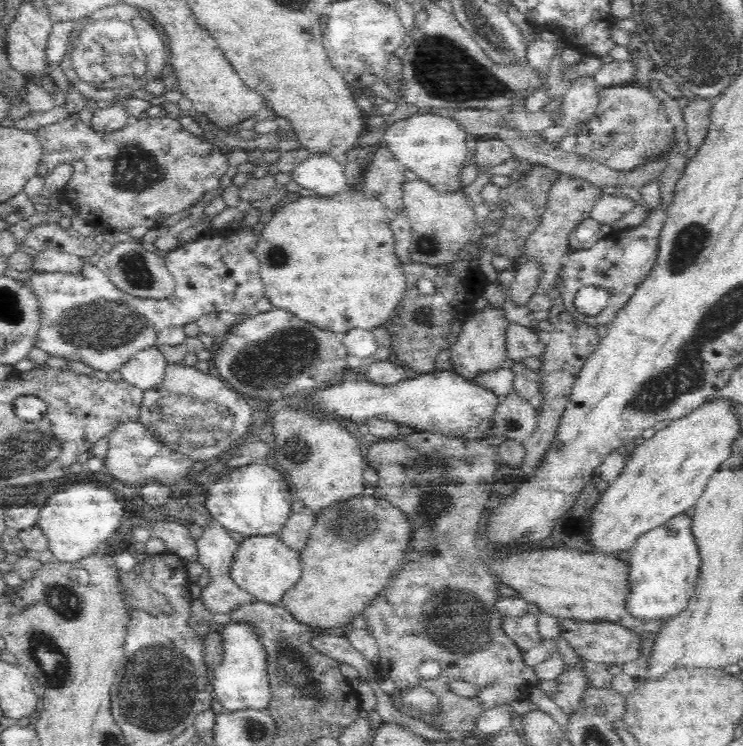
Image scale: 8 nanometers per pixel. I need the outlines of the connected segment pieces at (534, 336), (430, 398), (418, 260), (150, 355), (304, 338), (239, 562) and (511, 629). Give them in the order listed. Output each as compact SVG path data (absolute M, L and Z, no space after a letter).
M511 323L507 332L509 339L508 358L522 361L526 358L543 358L547 349L547 338L533 329Z
M439 372L408 377L398 384L390 386L374 385L368 390L368 384L356 374L356 382L342 382L340 386L334 386L318 392L316 402L331 413L340 414L344 418L352 418L355 423L366 421L374 416L382 420L394 421L402 430L426 430L445 435L483 435L483 428L492 425L492 412L496 408L496 395L464 378L455 372Z
M408 180L403 184L403 208L410 217L413 233L408 256L412 264L430 266L431 269L440 269L455 262L477 227L472 204L464 190L438 196L426 182Z
M157 347L141 350L120 369L122 380L144 390L153 389L161 383L167 368L166 360Z
M273 307L272 310L252 313L238 323L228 334L214 357L216 369L230 387L245 396L254 396L262 400L280 400L284 397L310 392L322 386L324 382L336 379L340 381L353 365L351 357L343 343L343 333L323 329L313 322L298 318L298 315Z
M256 534L246 537L235 551L228 570L230 580L250 593L256 601L277 604L282 594L293 587L301 574L298 551L286 546L277 534Z
M528 611L520 615L503 616L501 625L504 634L523 652L534 648L541 640L538 617Z

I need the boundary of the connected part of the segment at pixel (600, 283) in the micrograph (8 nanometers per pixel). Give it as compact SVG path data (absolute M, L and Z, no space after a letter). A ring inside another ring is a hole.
M673 200L669 206L662 204L656 209L651 209L646 220L639 226L624 231L613 231L598 241L598 244L593 248L574 252L564 266L564 270L561 270L560 275L562 285L564 285L562 297L564 297L566 308L572 316L578 316L578 320L588 323L594 329L607 328L608 330L614 318L617 317L617 312L628 305L634 294L638 292L638 288L646 282L649 274L655 270L658 264L658 254L661 250L661 234L666 228L666 222L669 221L668 212L672 205ZM586 286L604 288L610 294L608 308L598 316L580 315L573 305L578 290Z

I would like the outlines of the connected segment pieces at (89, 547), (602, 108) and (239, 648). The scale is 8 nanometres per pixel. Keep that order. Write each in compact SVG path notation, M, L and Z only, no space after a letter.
M76 484L47 498L46 506L39 510L37 525L48 537L53 560L73 563L90 557L105 540L115 534L118 526L128 516L130 509L122 502L114 492L94 484Z
M627 83L603 87L594 116L578 132L573 152L590 156L614 170L633 172L654 163L666 163L676 146L674 124L668 121L665 107L644 86Z
M248 619L230 621L219 628L222 638L222 660L210 672L210 683L215 698L222 703L224 711L253 707L266 709L271 700L269 685L268 651L257 633L257 627Z

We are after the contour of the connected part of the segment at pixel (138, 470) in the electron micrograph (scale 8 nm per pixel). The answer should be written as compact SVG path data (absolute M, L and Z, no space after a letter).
M140 421L119 424L114 430L106 434L108 450L103 459L102 474L110 474L112 478L126 482L126 484L144 484L150 480L157 480L164 484L173 485L180 478L184 478L192 468L192 460L183 454L170 450L165 444L154 439Z

